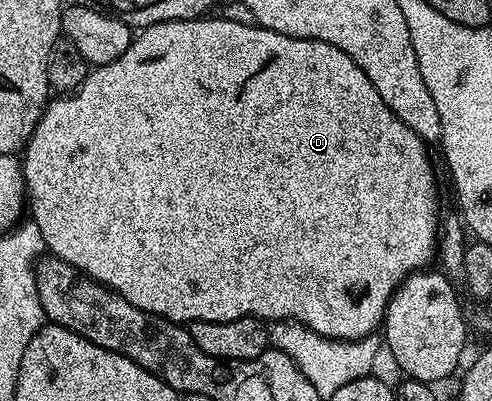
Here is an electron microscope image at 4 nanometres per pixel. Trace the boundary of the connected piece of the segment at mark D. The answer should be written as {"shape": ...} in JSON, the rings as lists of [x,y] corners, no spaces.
{"shape":[[[202,22],[202,23],[157,23],[138,30],[137,36],[131,45],[113,63],[92,68],[87,78],[81,83],[81,87],[73,93],[59,95],[43,110],[43,117],[37,123],[33,135],[27,140],[27,148],[22,150],[21,162],[26,185],[26,200],[29,202],[30,220],[37,223],[41,231],[46,252],[52,257],[60,257],[65,263],[69,263],[74,269],[79,269],[87,277],[100,281],[102,285],[119,293],[133,307],[141,307],[141,311],[152,313],[158,317],[164,317],[166,321],[176,323],[190,323],[192,321],[232,321],[242,317],[258,317],[268,322],[290,322],[294,319],[298,324],[306,325],[317,335],[331,337],[334,341],[359,341],[362,337],[372,336],[382,326],[383,314],[387,312],[387,304],[391,296],[397,291],[397,287],[410,273],[418,273],[430,261],[437,257],[437,242],[441,232],[441,212],[439,213],[439,185],[435,182],[435,169],[431,166],[431,157],[427,154],[428,142],[422,141],[377,95],[377,87],[369,83],[369,75],[345,55],[337,47],[333,47],[324,41],[313,39],[297,39],[289,35],[281,35],[277,31],[269,31],[257,24],[245,23]]]}

